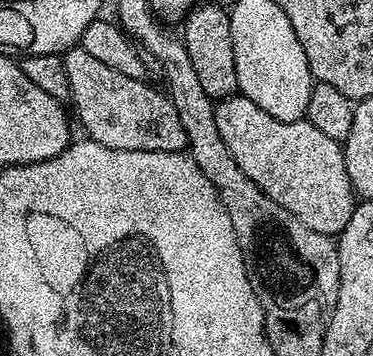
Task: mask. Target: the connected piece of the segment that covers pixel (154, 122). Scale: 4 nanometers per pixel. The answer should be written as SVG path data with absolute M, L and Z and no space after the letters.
M75 46L75 47L69 48L69 50L67 50L67 52L65 52L64 55L62 56L62 61L64 62L64 74L68 74L68 86L70 87L69 103L71 105L74 104L75 113L73 112L73 115L76 117L76 120L77 120L76 115L78 115L78 120L80 123L82 123L83 130L86 131L83 133L85 133L85 135L89 137L89 139L95 140L96 142L100 142L101 144L103 144L104 146L108 146L112 150L144 150L145 152L186 152L187 151L186 135L184 134L184 126L181 124L180 118L176 115L176 106L172 106L172 102L170 101L169 96L166 95L165 91L158 89L158 92L157 92L157 90L154 89L152 85L150 85L150 82L147 82L146 80L137 80L136 78L127 78L125 74L120 74L118 73L117 70L111 70L108 66L104 66L104 62L99 62L95 56L93 56L92 54L88 54L88 50L84 50L83 48L81 48L81 46Z

